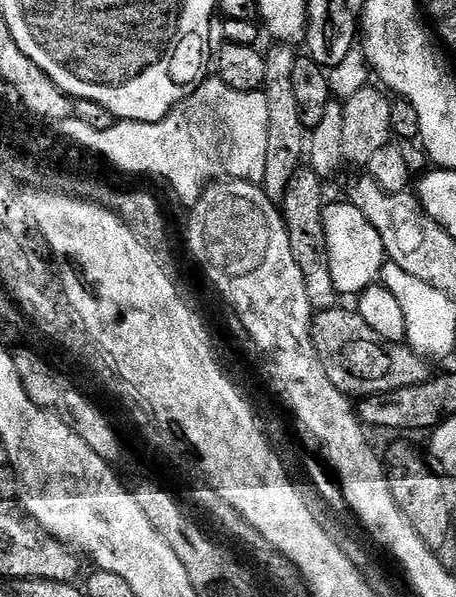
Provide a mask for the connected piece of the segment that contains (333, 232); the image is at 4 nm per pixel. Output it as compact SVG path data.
M349 202L327 203L322 209L322 221L332 270L332 282L343 297L357 297L381 277L382 265L387 263L380 234L376 234L376 226L372 226L372 222L368 222L368 218L364 218L364 214L360 214L360 210L356 210L356 206Z

